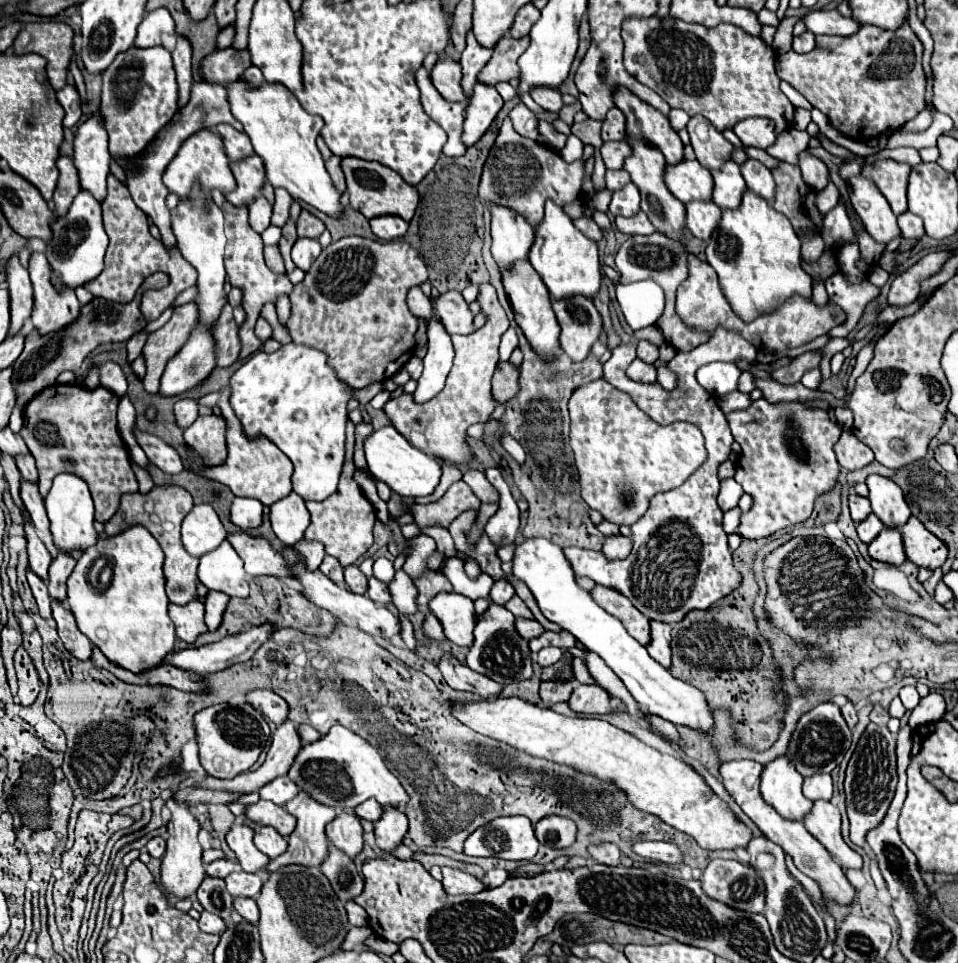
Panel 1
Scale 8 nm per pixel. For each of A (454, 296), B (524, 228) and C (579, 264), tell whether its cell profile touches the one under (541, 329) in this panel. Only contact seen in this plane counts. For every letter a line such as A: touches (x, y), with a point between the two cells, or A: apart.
A: apart
B: touches (514, 263)
C: touches (541, 279)

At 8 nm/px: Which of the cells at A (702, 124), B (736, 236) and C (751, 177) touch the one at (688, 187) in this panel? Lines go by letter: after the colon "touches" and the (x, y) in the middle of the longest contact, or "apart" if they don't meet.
A: touches (702, 165)
B: apart
C: apart

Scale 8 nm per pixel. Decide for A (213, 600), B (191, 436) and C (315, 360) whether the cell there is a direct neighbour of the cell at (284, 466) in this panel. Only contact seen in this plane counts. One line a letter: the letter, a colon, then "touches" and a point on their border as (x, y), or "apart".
A: apart
B: touches (225, 441)
C: touches (262, 436)

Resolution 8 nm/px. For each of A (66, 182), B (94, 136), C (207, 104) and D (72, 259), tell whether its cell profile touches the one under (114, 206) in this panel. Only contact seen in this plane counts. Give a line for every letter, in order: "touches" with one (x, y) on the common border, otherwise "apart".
A: apart
B: touches (106, 188)
C: touches (135, 204)
D: touches (104, 256)

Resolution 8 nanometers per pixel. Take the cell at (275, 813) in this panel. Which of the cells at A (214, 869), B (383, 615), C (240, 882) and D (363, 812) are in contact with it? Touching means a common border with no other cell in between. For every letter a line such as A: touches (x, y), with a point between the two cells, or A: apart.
A: apart
B: apart
C: apart
D: apart

